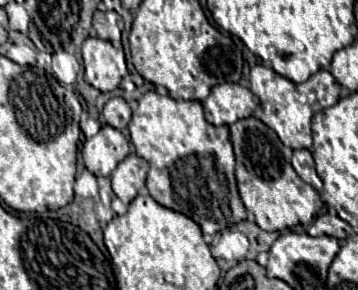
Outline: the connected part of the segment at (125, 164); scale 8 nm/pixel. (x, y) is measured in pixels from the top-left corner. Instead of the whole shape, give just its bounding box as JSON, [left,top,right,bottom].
[112,153,148,203]

